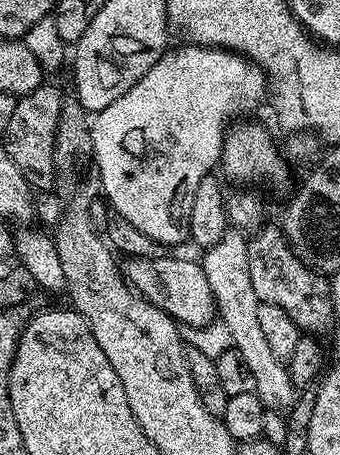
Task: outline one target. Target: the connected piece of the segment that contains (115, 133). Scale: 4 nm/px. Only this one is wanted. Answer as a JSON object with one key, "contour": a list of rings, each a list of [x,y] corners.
{"contour":[[[196,43],[186,46],[186,49],[173,47],[166,51],[133,87],[110,106],[97,111],[91,121],[104,200],[116,216],[166,247],[189,241],[191,203],[195,203],[199,183],[214,172],[213,168],[218,168],[227,122],[233,119],[228,117],[236,113],[252,114],[249,112],[267,97],[265,73],[248,57]]]}

